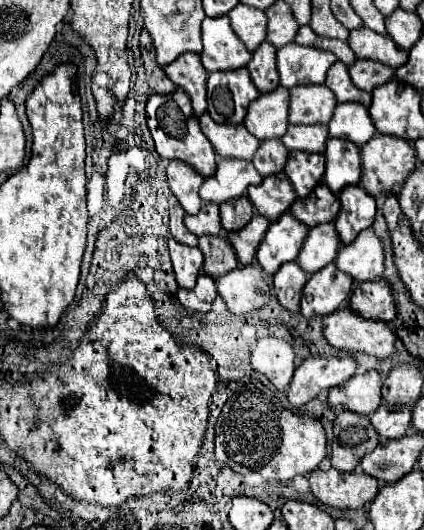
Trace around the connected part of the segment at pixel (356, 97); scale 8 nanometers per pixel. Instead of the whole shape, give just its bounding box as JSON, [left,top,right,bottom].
[324,62,372,106]

